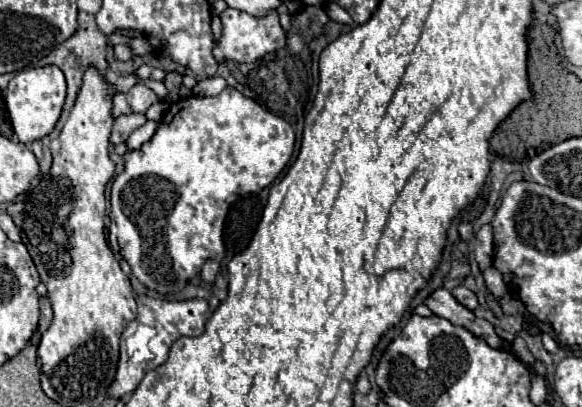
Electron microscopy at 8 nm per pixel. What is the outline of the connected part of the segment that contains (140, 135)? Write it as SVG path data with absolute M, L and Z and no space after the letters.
M145 122L141 128L137 128L137 130L133 130L131 132L131 136L125 140L125 144L127 144L127 148L131 148L131 150L137 150L143 142L147 142L153 134L155 134L155 130L157 130L157 122Z

